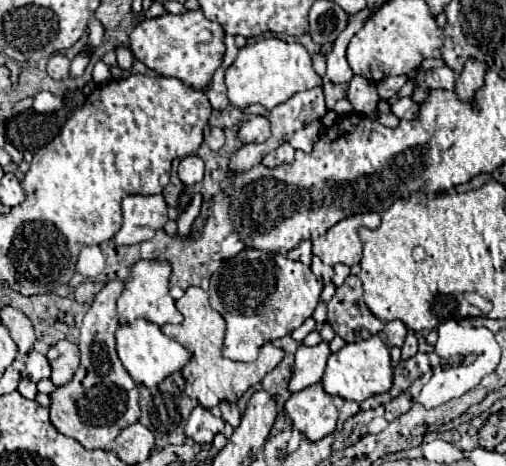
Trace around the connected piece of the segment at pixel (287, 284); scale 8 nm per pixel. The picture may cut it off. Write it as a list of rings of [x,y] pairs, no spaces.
[[[243,250],[235,258],[225,260],[223,268],[213,274],[211,278],[211,308],[217,310],[225,322],[225,340],[223,340],[223,356],[229,360],[239,362],[253,362],[259,354],[259,348],[265,342],[273,342],[277,338],[283,338],[291,334],[295,328],[299,328],[315,310],[319,302],[319,294],[323,290],[323,280],[311,272],[309,266],[289,260],[285,254],[265,254],[261,250]]]

